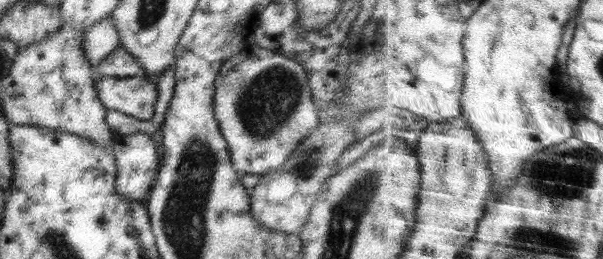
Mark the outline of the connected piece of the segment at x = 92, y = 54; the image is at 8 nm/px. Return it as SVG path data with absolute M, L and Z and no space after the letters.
M111 18L93 24L87 28L85 36L82 36L82 47L85 50L87 61L96 68L105 56L109 56L113 50L121 47L119 31L115 29L115 24Z

